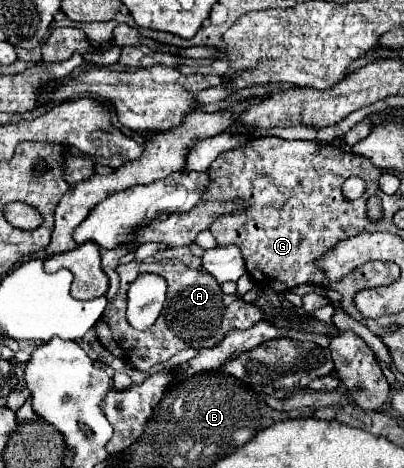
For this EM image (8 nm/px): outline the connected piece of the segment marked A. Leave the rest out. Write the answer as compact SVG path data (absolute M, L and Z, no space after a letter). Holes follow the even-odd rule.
M172 259L154 261L154 263L130 261L126 265L118 265L116 273L120 275L120 291L118 291L114 303L102 315L102 321L98 321L96 333L98 333L100 343L114 357L128 361L130 365L134 365L136 369L140 369L144 373L154 369L154 365L168 361L178 351L184 351L190 347L194 347L194 349L214 347L224 339L224 335L228 331L250 329L254 323L258 323L264 317L264 313L254 303L246 303L238 295L222 293L218 281L210 273L190 269L180 261L172 261ZM134 269L158 273L168 283L168 297L166 297L162 315L156 319L154 327L150 327L146 331L136 331L126 321L126 293L128 293L130 283L134 281Z

